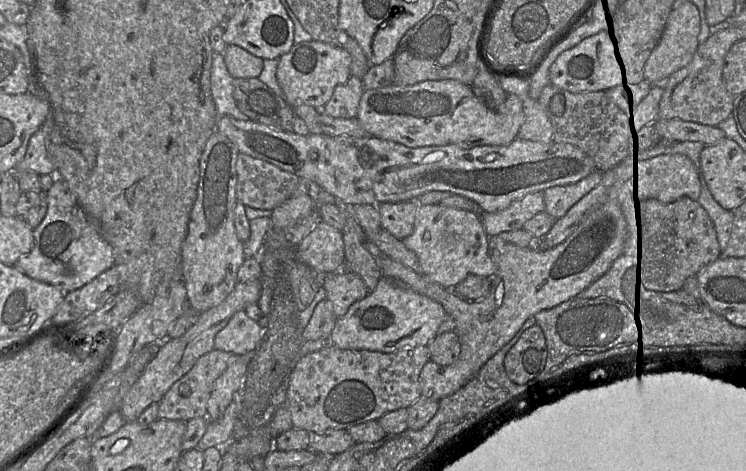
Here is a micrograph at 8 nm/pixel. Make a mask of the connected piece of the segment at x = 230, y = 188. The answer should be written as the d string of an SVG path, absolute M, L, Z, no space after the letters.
M214 131L200 157L197 197L182 245L182 279L190 308L202 313L226 299L238 282L237 272L246 260L244 242L236 233L234 209L236 197L237 146L225 135Z

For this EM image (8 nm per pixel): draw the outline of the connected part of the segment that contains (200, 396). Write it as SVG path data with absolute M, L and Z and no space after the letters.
M214 348L210 352L201 356L192 368L178 381L176 381L167 393L163 396L159 402L158 418L169 420L183 420L187 422L190 419L197 417L207 417L207 404L210 398L211 391L214 386L215 380L221 376L221 374L227 369L227 367L238 360L239 356L234 353L224 352Z

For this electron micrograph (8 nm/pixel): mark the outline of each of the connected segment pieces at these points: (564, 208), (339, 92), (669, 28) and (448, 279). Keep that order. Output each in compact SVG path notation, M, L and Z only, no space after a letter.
M593 171L576 183L546 189L543 192L545 212L556 220L563 217L574 204L600 183L602 174L603 172Z
M351 75L345 84L334 89L322 111L334 118L355 118L364 91L361 79Z
M685 2L680 7L672 8L662 35L645 63L644 75L646 81L653 86L655 81L670 77L689 64L699 46L698 35L700 29L700 15L694 3Z
M440 204L418 205L414 231L402 239L419 260L421 274L445 289L455 286L468 275L492 278L496 264L489 253L488 236L478 215Z

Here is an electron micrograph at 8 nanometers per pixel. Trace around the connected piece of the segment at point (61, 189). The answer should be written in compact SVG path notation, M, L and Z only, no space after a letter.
M56 178L46 194L48 208L42 222L33 228L34 246L14 266L35 280L69 293L80 289L115 265L114 253L101 235L99 225L88 217L63 180Z

